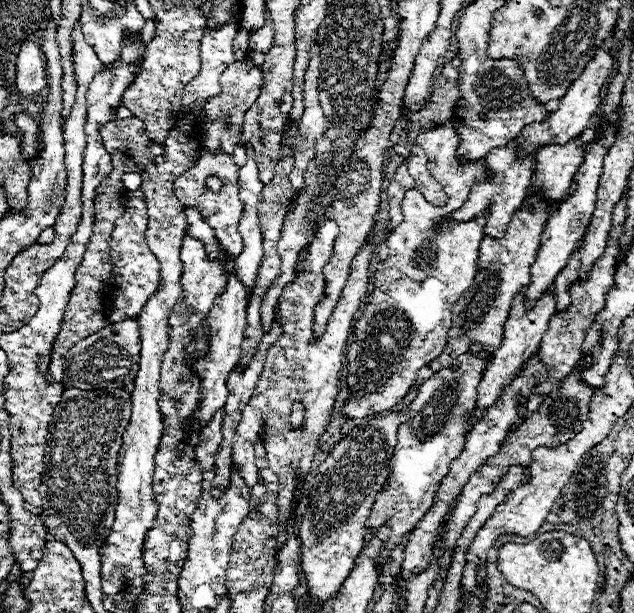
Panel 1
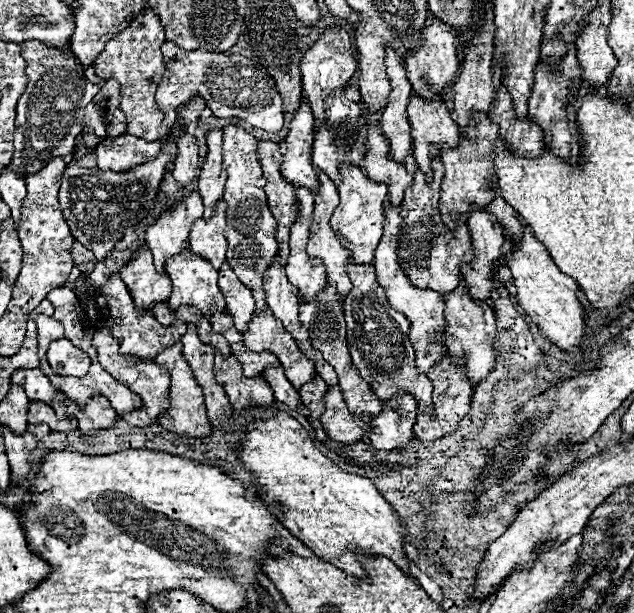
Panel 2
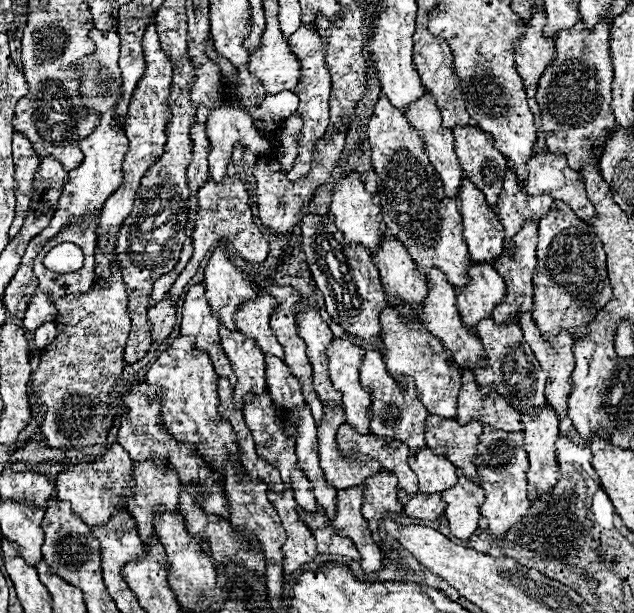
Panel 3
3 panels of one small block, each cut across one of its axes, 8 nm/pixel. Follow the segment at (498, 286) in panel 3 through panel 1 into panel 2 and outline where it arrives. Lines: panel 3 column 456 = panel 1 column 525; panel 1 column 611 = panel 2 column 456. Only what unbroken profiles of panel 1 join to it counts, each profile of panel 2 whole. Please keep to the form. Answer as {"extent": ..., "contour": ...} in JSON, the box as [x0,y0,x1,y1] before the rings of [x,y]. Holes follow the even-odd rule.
{"extent":[408,96,460,184],"contour":[[[412,96],[408,116],[414,138],[414,158],[430,184],[434,174],[432,172],[434,156],[430,150],[432,148],[442,150],[444,146],[454,148],[460,142],[460,130],[440,98],[426,100],[420,96]]]}

